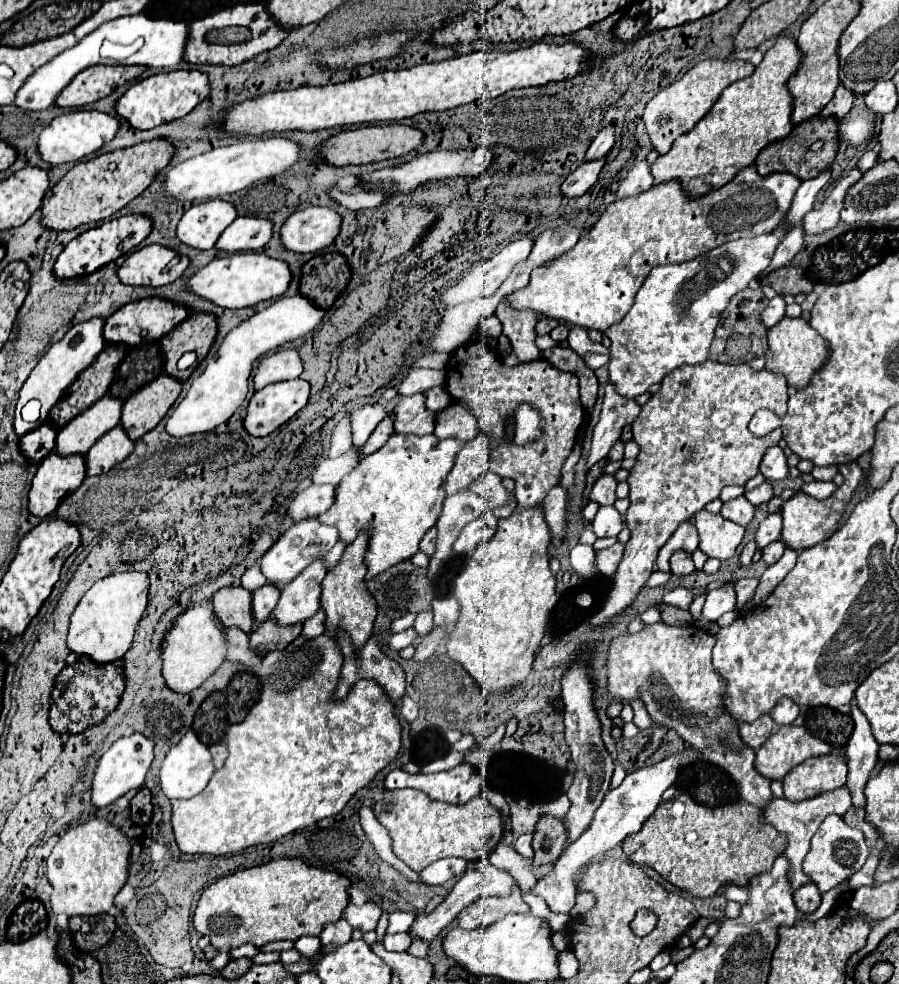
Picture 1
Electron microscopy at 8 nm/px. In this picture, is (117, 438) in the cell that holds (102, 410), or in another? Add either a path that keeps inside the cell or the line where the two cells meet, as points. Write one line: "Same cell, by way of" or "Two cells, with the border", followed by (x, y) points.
Two cells, with the border (85, 456), (93, 448), (93, 445), (96, 445), (96, 442), (102, 436), (105, 436), (105, 433), (120, 425)

